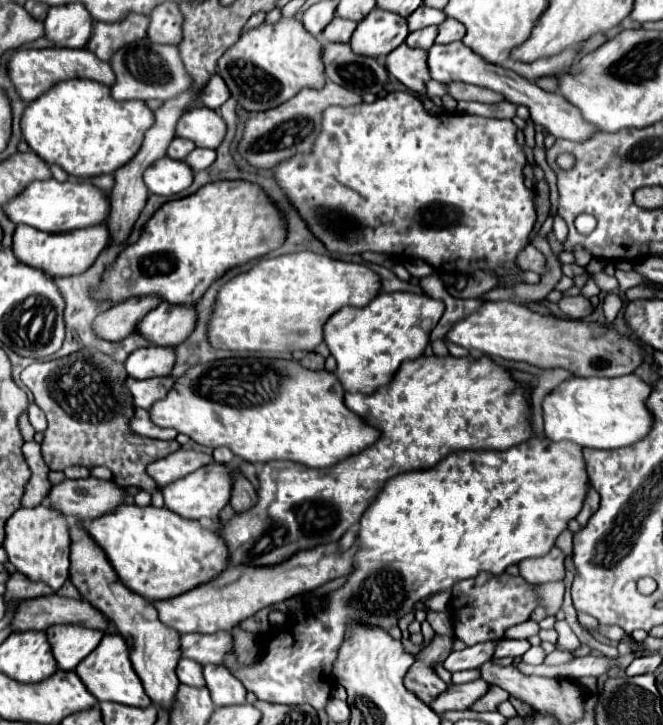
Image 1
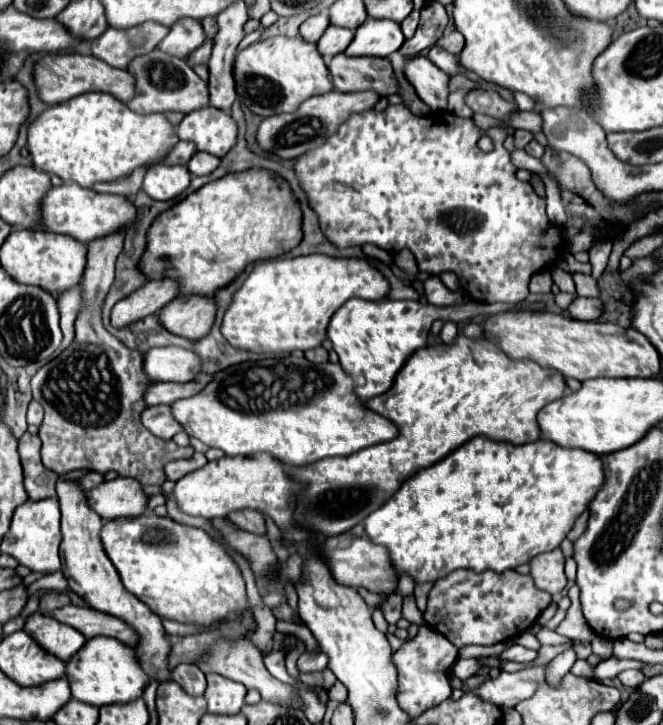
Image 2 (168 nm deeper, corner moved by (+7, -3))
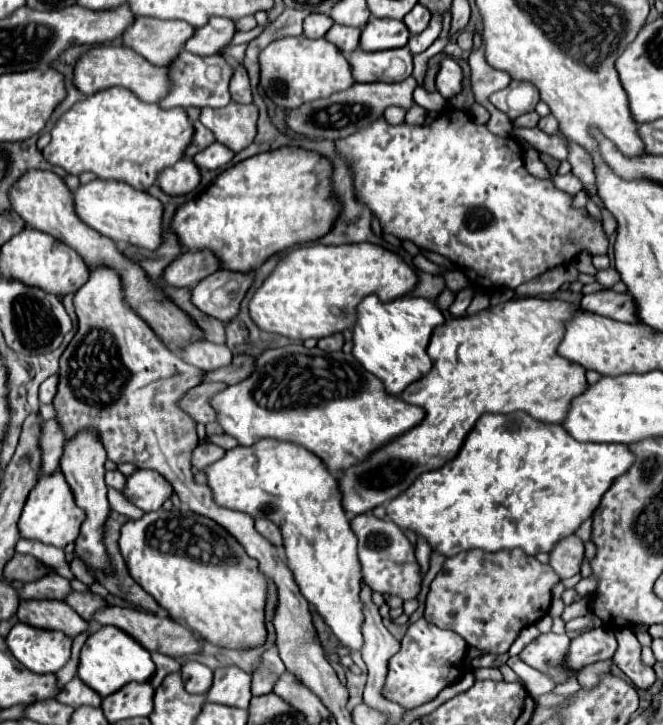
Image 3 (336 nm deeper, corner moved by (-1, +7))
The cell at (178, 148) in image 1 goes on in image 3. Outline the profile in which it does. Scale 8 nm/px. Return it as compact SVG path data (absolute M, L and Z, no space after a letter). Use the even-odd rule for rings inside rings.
M196 120L196 122L194 122L194 140L192 140L192 144L188 146L188 150L186 150L186 156L192 158L196 152L208 148L212 142L214 142L214 134L212 134L202 122Z

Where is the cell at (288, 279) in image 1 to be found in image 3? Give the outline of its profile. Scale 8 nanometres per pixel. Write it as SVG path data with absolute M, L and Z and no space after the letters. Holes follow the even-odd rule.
M370 242L342 244L342 246L314 244L314 246L296 248L278 262L274 272L252 296L250 316L266 332L274 332L292 340L306 340L306 338L320 340L328 334L336 334L346 328L352 328L356 324L356 306L368 294L376 294L382 302L392 302L396 298L410 294L416 286L418 286L418 274L402 260L402 256L378 244L370 244Z

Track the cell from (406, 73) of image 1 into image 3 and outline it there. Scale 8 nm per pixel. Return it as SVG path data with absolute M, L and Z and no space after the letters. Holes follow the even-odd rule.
M446 58L442 60L440 72L436 76L436 88L444 98L452 98L462 92L462 78L464 78L462 68L454 60Z

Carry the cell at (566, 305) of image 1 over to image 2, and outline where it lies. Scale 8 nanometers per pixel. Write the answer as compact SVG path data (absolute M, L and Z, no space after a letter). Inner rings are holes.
M576 296L568 306L568 314L576 320L596 320L602 314L602 302L600 298Z

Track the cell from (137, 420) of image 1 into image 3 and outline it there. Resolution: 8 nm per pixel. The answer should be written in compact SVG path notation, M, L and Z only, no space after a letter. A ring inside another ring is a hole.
M204 382L196 388L192 388L190 392L186 392L186 396L182 398L180 406L196 420L196 422L202 422L202 424L208 424L208 422L216 422L216 410L212 408L210 400L216 392L224 390L226 386L222 382Z

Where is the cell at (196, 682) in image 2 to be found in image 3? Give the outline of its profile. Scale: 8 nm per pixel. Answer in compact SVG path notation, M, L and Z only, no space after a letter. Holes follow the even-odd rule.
M188 660L182 664L182 682L190 694L206 694L212 686L212 670L198 660Z

